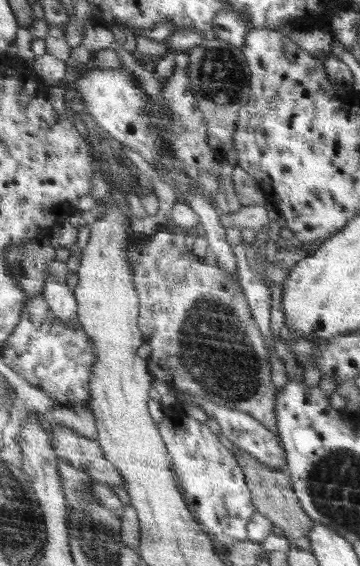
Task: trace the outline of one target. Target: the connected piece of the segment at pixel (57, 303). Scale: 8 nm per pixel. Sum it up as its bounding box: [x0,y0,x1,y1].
[44,274,80,324]

